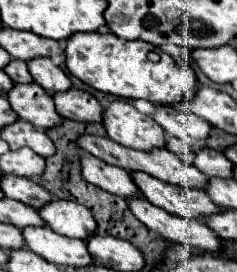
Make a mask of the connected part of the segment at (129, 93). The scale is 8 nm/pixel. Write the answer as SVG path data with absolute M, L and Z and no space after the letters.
M77 33L67 39L65 63L71 75L103 93L127 99L147 99L151 103L175 105L189 99L195 89L195 73L191 67L179 67L169 55L161 55L157 63L147 59L151 47L145 41L127 41L113 33Z

